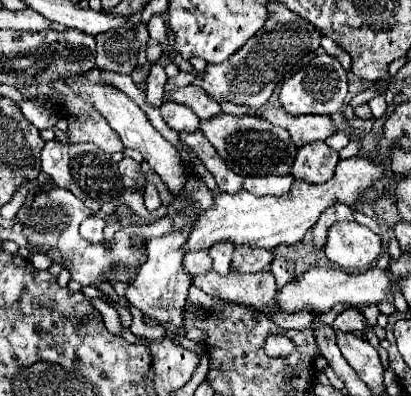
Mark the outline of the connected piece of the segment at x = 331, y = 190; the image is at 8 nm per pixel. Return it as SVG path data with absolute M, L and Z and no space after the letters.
M354 156L348 160L340 160L336 166L336 172L332 176L332 180L324 182L324 184L306 184L306 180L296 180L292 186L292 192L288 196L254 196L246 190L238 192L238 194L216 194L214 196L214 206L210 210L204 210L202 216L198 218L198 222L194 222L190 236L184 244L184 252L196 252L196 250L208 250L212 248L216 242L232 242L234 246L242 246L248 244L250 248L264 248L264 250L272 250L280 244L296 244L304 238L304 234L318 222L320 214L336 204L348 204L352 206L356 202L356 198L360 194L364 194L368 188L372 188L376 184L376 180L380 180L384 174L384 164L380 162L380 158L370 158L370 156Z

